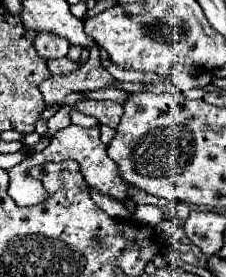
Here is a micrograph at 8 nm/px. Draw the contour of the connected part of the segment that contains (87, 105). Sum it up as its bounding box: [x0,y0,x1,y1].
[70,100,124,128]

